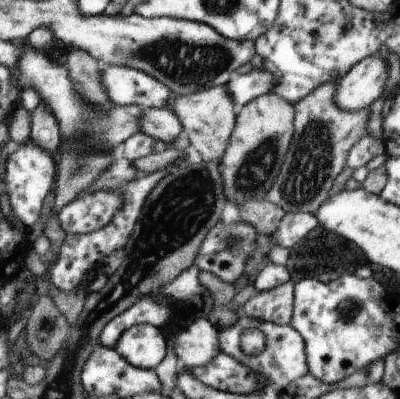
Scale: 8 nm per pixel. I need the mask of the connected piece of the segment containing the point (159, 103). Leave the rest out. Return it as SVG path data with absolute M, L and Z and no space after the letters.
M102 65L99 77L107 99L118 106L136 105L146 109L165 108L167 86L148 73L125 66Z

